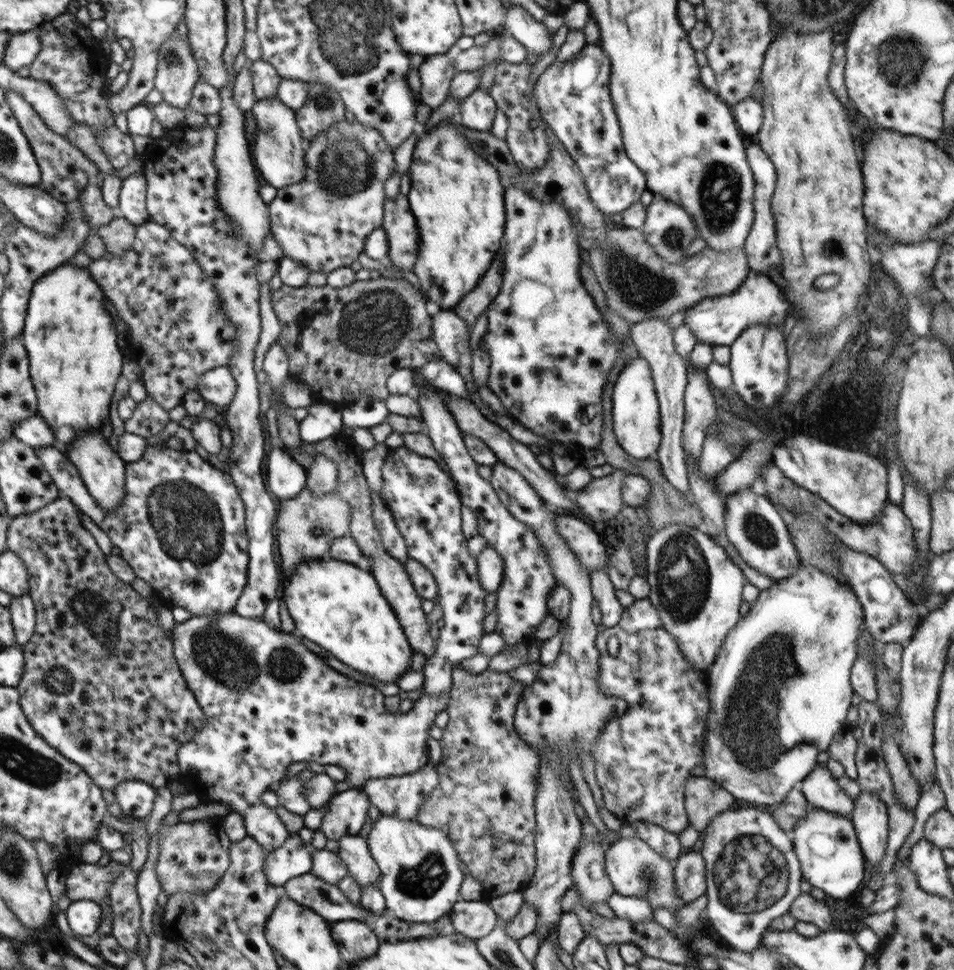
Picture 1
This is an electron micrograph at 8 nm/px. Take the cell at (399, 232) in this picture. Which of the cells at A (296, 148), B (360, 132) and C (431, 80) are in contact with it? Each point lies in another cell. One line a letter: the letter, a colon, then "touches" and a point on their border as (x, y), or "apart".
A: apart
B: touches (382, 211)
C: apart

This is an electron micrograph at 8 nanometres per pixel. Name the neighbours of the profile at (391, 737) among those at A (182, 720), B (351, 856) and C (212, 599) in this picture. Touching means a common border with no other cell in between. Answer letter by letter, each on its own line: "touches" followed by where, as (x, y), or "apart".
A: touches (195, 698)
B: apart
C: touches (213, 613)

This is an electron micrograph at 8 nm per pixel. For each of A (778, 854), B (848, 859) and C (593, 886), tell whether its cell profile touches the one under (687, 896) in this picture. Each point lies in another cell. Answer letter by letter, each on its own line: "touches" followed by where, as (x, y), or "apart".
A: touches (705, 870)
B: apart
C: apart

